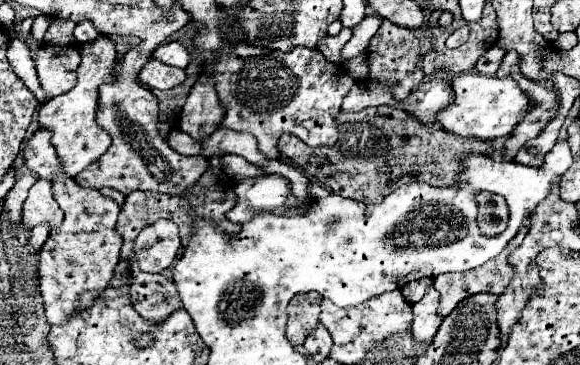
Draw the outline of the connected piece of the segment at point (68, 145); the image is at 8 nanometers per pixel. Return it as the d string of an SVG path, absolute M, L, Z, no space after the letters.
M99 35L91 43L77 45L77 49L81 55L81 61L77 67L77 75L79 75L77 85L69 93L43 103L39 109L39 125L53 131L51 143L61 159L61 169L65 177L75 177L77 173L81 173L89 163L97 161L111 145L109 133L97 125L95 111L97 111L97 101L99 101L99 87L103 83L113 81L115 61L117 61L115 45L109 37Z

